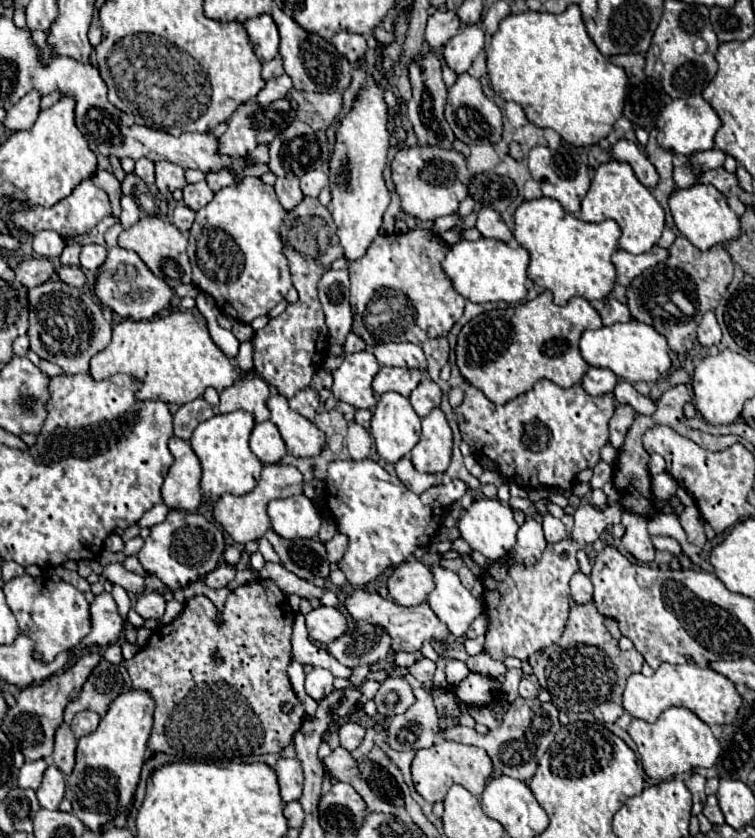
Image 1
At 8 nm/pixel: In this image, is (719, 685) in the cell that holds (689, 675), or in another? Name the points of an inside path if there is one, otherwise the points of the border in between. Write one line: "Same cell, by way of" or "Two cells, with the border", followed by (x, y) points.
Same cell, by way of (704, 681)

